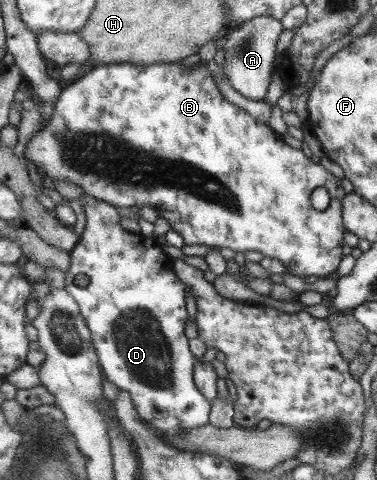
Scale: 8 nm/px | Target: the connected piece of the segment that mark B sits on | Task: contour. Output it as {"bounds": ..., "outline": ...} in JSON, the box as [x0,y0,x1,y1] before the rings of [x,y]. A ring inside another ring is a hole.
{"bounds":[24,62,347,278],"outline":[[[179,62],[150,65],[99,64],[99,66],[88,70],[77,82],[63,89],[58,94],[56,101],[49,122],[34,133],[25,144],[24,158],[31,160],[43,177],[47,176],[53,182],[55,180],[69,181],[69,183],[81,187],[86,196],[94,196],[97,200],[121,209],[149,204],[156,209],[159,217],[167,220],[172,230],[179,232],[184,237],[184,244],[189,244],[189,246],[191,244],[203,244],[209,248],[230,248],[236,253],[256,250],[264,256],[278,258],[287,268],[287,272],[293,276],[299,276],[299,278],[335,276],[341,258],[344,256],[342,251],[343,234],[347,231],[342,219],[342,202],[346,193],[341,186],[341,180],[335,178],[329,170],[325,170],[326,163],[318,164],[309,160],[301,152],[301,149],[287,146],[279,134],[275,134],[262,122],[255,122],[256,118],[251,117],[245,109],[241,109],[233,102],[228,101],[218,86],[215,85],[214,77],[204,63],[191,67],[182,66]],[[319,187],[326,188],[330,195],[329,206],[323,211],[314,209],[309,202],[309,196]]]}

